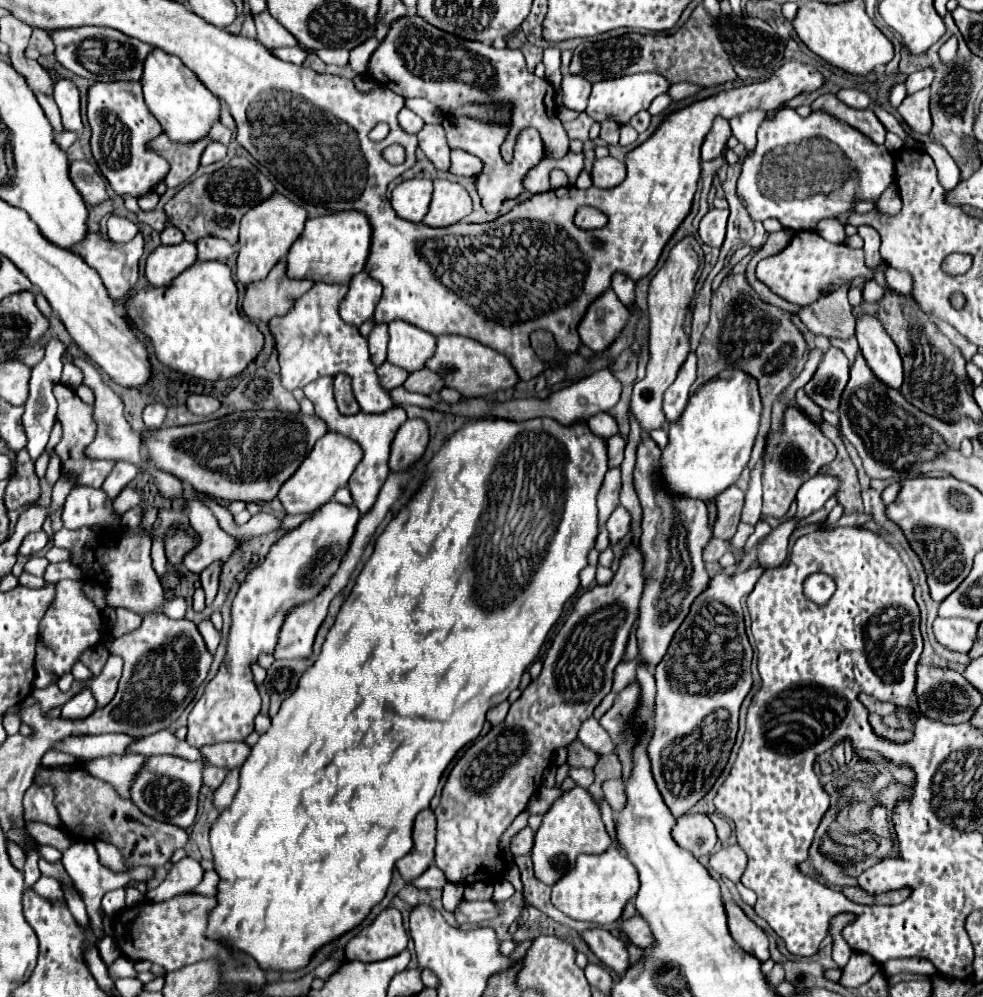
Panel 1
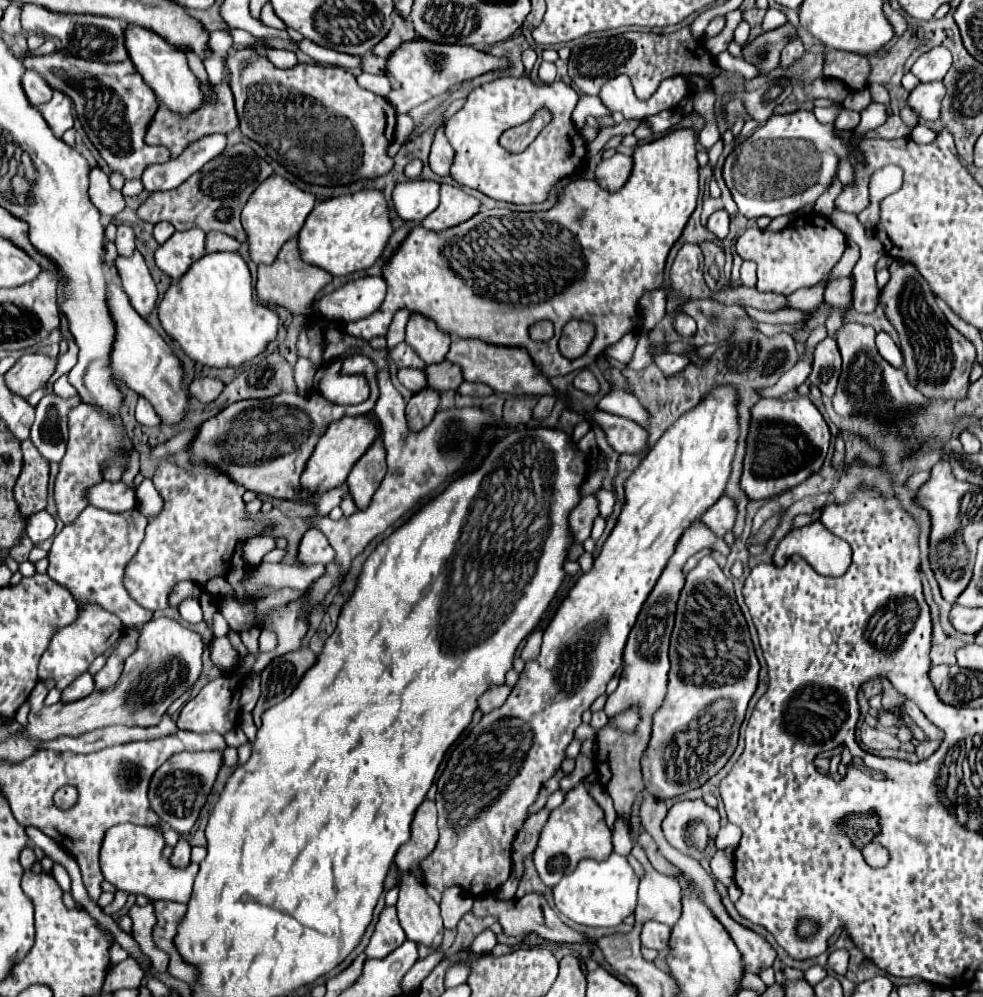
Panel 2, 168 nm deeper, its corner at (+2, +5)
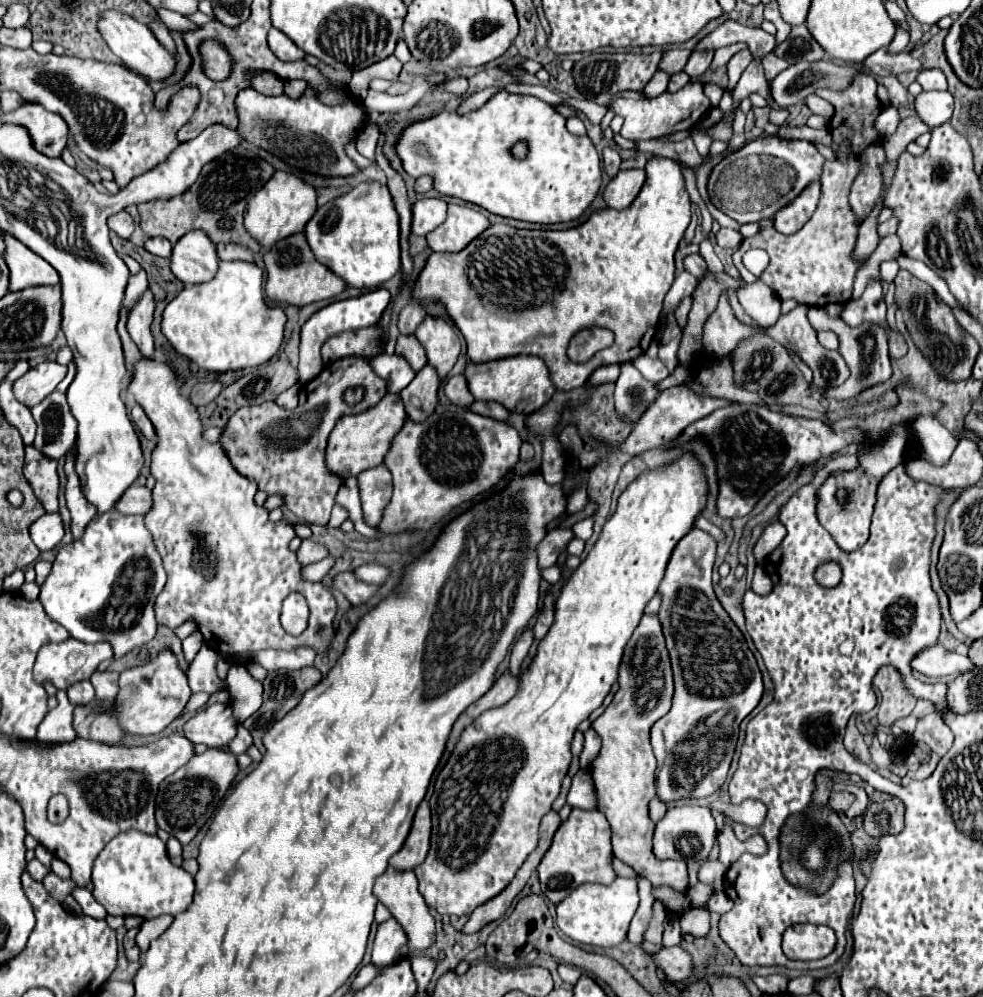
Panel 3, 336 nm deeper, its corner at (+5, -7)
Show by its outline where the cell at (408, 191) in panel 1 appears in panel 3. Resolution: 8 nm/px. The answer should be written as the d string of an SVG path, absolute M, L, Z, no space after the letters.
M417 199L413 203L413 225L415 235L427 235L447 219L447 203L443 199Z

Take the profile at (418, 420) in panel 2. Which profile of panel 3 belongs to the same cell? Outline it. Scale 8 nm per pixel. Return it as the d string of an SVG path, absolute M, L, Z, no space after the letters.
M427 363L415 373L415 379L399 393L411 421L425 421L437 405L437 391L441 379L437 371Z

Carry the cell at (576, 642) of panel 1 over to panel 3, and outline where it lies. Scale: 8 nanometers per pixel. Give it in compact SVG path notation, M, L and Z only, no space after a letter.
M683 455L681 459L677 459L675 463L671 465L665 465L665 467L659 467L655 471L645 471L637 481L633 481L625 491L623 495L619 497L619 505L617 505L617 511L609 517L609 521L603 525L603 531L601 531L601 537L599 541L595 543L595 547L589 551L589 555L585 557L585 561L571 573L571 577L567 579L567 583L563 585L561 589L561 595L555 603L555 623L553 627L549 629L549 633L545 635L545 639L539 643L539 649L537 649L537 655L533 659L533 663L529 665L529 669L523 673L521 677L521 689L519 693L507 701L505 705L497 707L497 709L489 709L485 711L483 715L479 715L463 733L461 733L461 739L457 741L447 765L439 771L437 779L435 779L435 791L431 795L431 821L433 821L433 831L431 831L431 847L429 847L429 853L427 853L427 859L415 867L415 875L419 879L419 893L423 895L427 907L433 907L437 913L443 913L443 915L471 915L475 907L483 905L485 901L493 899L495 895L499 895L509 883L511 879L515 877L517 869L523 865L523 861L527 859L527 855L537 847L537 841L539 841L539 823L541 823L541 817L545 813L551 811L551 805L553 801L557 799L559 791L561 791L561 781L563 777L567 775L567 769L569 769L569 763L571 763L571 741L573 741L573 733L577 731L579 723L585 721L591 711L595 711L597 707L601 707L603 699L607 697L607 693L611 691L611 685L617 681L617 669L619 669L619 663L621 663L621 655L623 655L623 649L629 641L629 637L633 635L635 627L639 625L641 617L643 617L643 609L645 605L651 601L651 597L655 595L661 579L663 579L663 571L669 563L669 557L671 557L671 551L675 547L675 543L687 535L691 529L693 529L693 521L697 517L697 513L701 513L703 505L705 505L705 495L707 495L707 483L705 483L705 477L701 473L701 465L695 461L693 455Z

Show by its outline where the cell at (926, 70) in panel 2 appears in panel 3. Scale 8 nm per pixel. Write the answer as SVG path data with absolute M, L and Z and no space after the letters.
M927 69L927 71L921 71L917 81L921 83L923 91L945 91L947 89L947 79L945 75L939 71L939 69Z

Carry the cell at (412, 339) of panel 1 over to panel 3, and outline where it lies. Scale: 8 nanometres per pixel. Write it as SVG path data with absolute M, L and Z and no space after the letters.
M427 315L423 323L419 323L415 337L425 347L427 361L437 369L439 377L445 379L447 373L453 369L461 351L461 341L449 319Z

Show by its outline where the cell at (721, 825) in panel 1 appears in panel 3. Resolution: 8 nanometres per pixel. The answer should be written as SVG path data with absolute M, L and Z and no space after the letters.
M753 799L743 801L739 805L714 802L710 805L710 809L719 810L731 821L747 825L747 827L759 827L765 821L765 813L767 813L767 807L761 801L753 801Z

